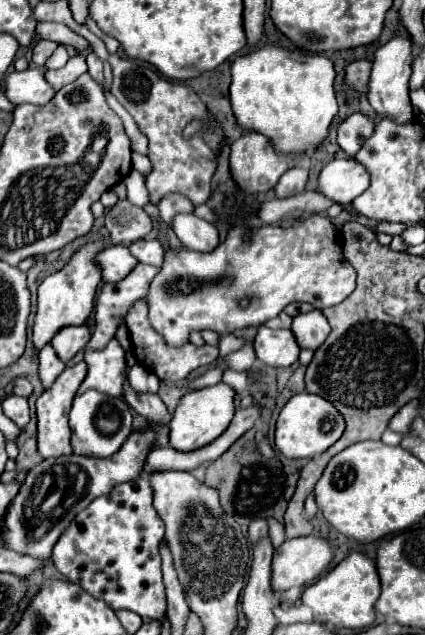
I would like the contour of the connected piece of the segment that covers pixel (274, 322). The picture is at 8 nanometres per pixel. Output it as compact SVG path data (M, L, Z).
M282 311L276 318L268 320L265 325L269 328L285 328L289 329L291 327L292 317L287 315Z

